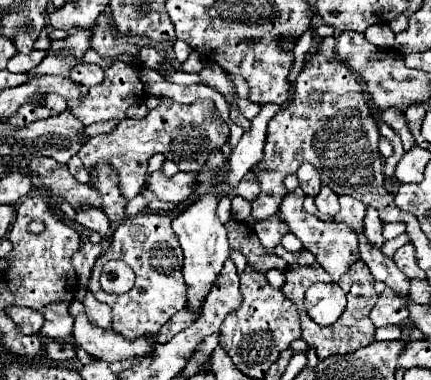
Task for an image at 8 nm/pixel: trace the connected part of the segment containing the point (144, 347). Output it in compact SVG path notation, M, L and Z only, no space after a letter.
M73 301L69 305L69 313L75 319L73 337L77 345L81 345L93 359L101 361L121 361L121 359L133 359L137 355L147 355L155 345L155 337L145 339L125 339L112 329L101 329L93 323L83 325L83 303Z

